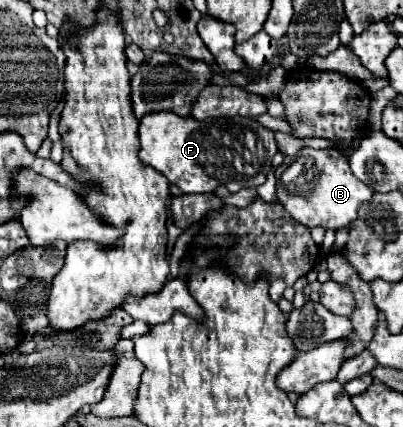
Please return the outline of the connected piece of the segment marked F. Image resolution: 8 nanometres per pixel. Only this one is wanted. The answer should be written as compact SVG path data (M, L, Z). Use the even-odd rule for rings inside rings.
M171 112L145 114L139 122L139 140L141 150L139 158L159 170L171 184L175 184L183 194L195 192L213 192L217 186L227 186L229 192L239 192L241 188L257 188L265 182L265 176L271 170L271 158L277 152L273 132L263 128L253 118L217 118L217 120L193 120L191 116L181 118Z

